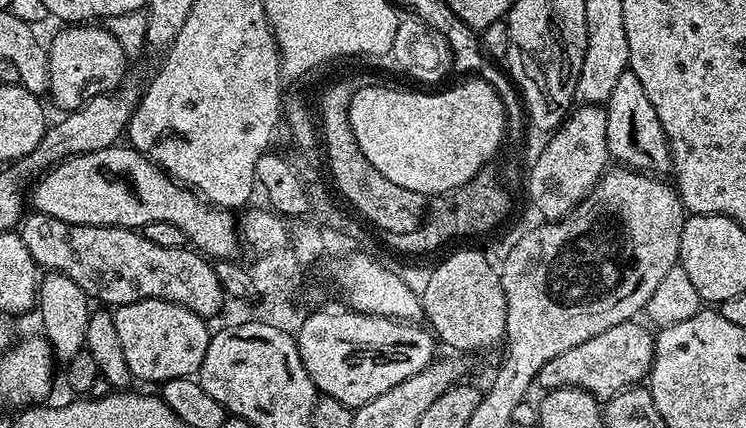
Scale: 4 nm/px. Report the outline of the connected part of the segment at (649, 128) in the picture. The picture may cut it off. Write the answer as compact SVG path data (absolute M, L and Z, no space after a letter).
M631 70L624 72L622 78L614 85L614 90L606 102L606 138L608 150L613 157L625 160L625 165L638 170L652 170L669 163L668 140L664 137L662 126L658 122L658 114L654 114L654 106L650 106L650 98L646 98L646 90L642 90L642 82L638 82Z

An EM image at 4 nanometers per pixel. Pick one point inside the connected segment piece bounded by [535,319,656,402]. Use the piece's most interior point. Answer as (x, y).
(604, 366)

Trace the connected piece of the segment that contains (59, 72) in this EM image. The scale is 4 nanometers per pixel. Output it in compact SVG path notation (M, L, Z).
M68 26L53 38L48 48L48 92L60 110L81 108L85 100L112 94L121 87L129 57L104 26Z

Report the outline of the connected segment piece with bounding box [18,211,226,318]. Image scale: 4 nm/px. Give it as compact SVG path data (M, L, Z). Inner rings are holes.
M38 211L25 215L18 231L22 242L26 242L26 250L30 250L41 269L62 272L74 278L89 298L104 303L101 305L165 300L211 318L219 314L220 307L226 302L224 288L213 265L191 247L158 246L147 240L143 231L135 228L71 224Z

